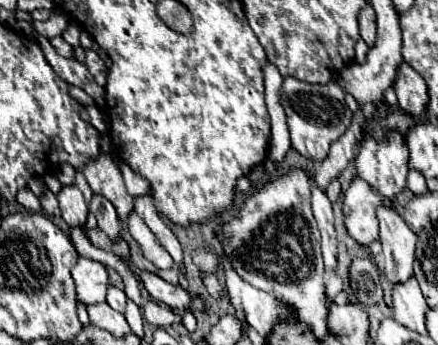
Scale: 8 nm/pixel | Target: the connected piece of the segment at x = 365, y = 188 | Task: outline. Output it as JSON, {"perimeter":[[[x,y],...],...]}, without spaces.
{"perimeter":[[[356,177],[344,195],[344,221],[348,233],[360,245],[370,245],[378,239],[376,209],[380,205],[388,205],[398,211],[398,201],[394,197],[374,191],[370,183],[366,183],[362,177]]]}

